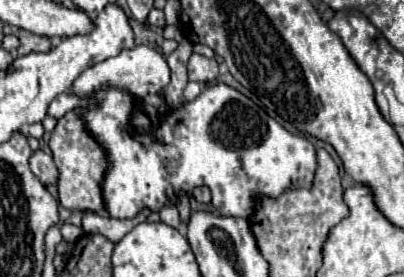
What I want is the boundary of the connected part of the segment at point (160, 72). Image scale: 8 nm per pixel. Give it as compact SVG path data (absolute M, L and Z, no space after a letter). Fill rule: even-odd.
M136 46L132 50L122 50L122 54L118 54L116 58L108 58L104 62L94 64L90 70L84 70L76 82L74 82L74 94L78 98L90 96L94 90L104 88L104 86L116 86L116 88L124 88L126 92L130 92L134 98L142 100L148 94L156 94L162 92L166 86L170 84L170 68L164 60L164 56L148 46Z

